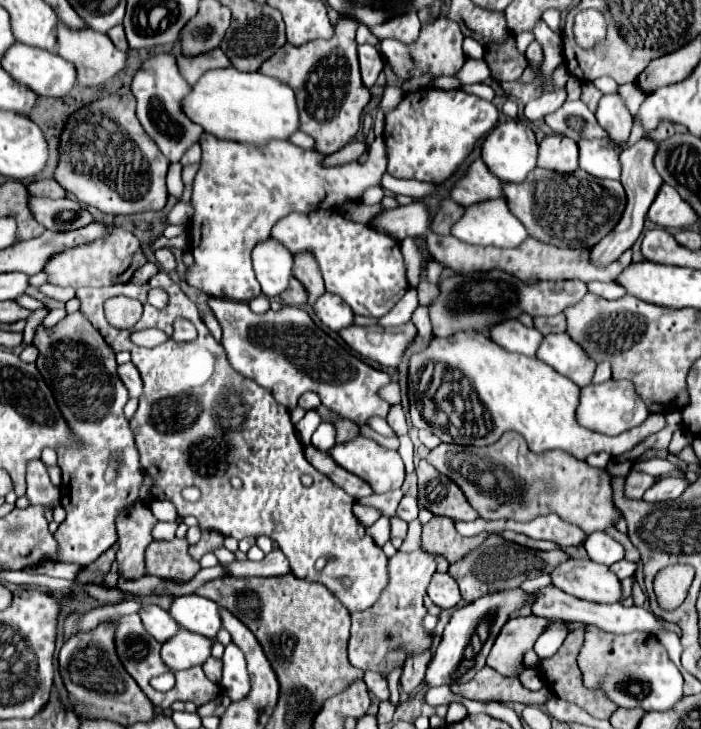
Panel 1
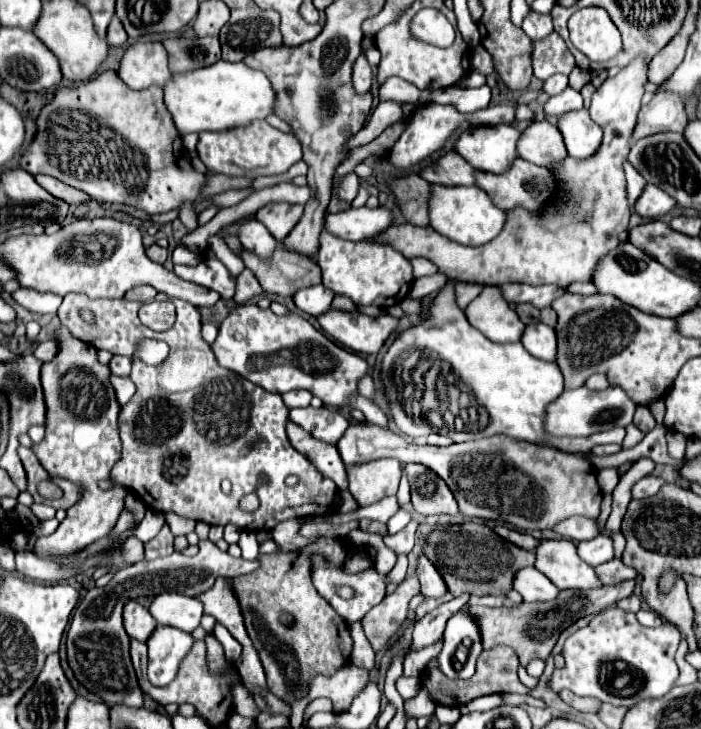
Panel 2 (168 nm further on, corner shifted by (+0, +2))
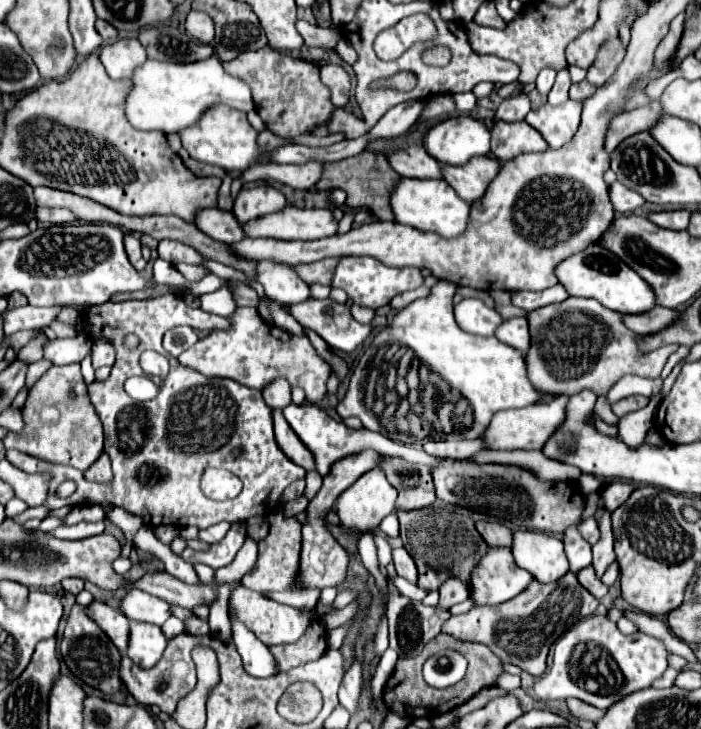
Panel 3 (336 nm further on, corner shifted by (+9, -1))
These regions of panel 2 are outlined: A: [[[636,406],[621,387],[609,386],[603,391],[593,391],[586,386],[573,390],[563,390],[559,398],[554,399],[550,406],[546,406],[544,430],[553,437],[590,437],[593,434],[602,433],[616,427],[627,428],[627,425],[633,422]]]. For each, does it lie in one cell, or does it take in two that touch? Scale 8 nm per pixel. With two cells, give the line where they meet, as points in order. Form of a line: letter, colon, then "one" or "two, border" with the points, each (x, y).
A: one

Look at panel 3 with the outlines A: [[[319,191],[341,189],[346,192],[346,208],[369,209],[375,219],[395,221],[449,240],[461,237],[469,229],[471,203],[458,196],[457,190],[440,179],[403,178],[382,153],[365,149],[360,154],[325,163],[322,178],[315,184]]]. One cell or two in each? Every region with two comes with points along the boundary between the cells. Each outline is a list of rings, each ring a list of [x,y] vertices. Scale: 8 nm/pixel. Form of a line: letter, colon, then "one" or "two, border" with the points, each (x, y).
A: two, border (403, 179), (392, 189), (390, 194), (390, 204), (395, 220)

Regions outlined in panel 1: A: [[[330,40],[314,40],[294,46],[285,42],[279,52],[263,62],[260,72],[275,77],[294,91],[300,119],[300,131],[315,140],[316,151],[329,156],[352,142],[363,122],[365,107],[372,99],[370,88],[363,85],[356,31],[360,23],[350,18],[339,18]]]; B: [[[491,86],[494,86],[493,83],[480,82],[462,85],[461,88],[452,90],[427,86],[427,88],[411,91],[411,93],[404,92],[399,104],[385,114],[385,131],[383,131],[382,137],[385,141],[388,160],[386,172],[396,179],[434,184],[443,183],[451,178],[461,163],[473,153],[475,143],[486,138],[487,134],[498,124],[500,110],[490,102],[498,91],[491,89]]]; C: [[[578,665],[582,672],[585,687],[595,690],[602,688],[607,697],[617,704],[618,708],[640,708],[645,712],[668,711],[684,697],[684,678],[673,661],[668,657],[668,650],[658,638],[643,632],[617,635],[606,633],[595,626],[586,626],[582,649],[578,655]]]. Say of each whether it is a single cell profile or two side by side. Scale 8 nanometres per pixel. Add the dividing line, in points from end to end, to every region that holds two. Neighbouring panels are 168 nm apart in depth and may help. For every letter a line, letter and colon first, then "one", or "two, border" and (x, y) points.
A: one
B: two, border (459, 88), (474, 94), (489, 100)
C: one

